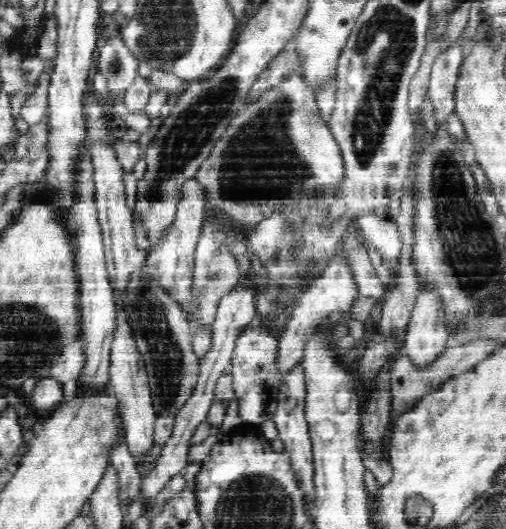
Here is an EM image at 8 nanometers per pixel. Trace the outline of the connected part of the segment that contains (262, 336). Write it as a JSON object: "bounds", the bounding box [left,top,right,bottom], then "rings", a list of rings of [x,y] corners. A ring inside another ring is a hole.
{"bounds":[229,327,288,425],"rings":[[[246,327],[244,333],[236,340],[229,372],[232,374],[238,417],[242,425],[261,425],[274,419],[279,404],[280,383],[288,371],[281,371],[279,365],[279,338],[264,327]]]}

